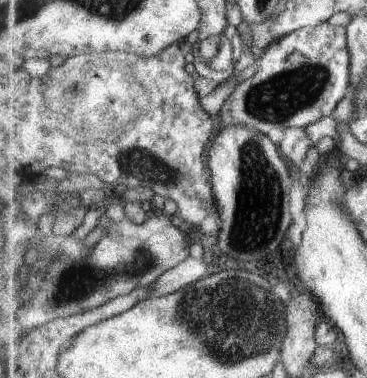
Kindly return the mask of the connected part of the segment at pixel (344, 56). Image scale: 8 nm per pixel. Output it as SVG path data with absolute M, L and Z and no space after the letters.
M324 21L317 26L304 27L294 31L292 34L280 37L279 39L272 40L272 42L267 46L263 54L255 59L256 71L254 75L239 82L235 89L229 94L229 97L225 100L223 106L221 107L219 116L216 116L216 122L218 122L218 131L219 127L221 130L224 130L226 126L230 124L238 124L238 126L250 126L254 130L258 130L260 134L268 134L272 132L274 128L284 131L286 128L292 127L304 127L310 126L310 124L318 122L320 119L331 116L336 110L340 100L344 96L348 96L350 92L350 62L351 62L351 50L349 49L349 42L347 39L347 27L341 25L332 25L330 22Z

